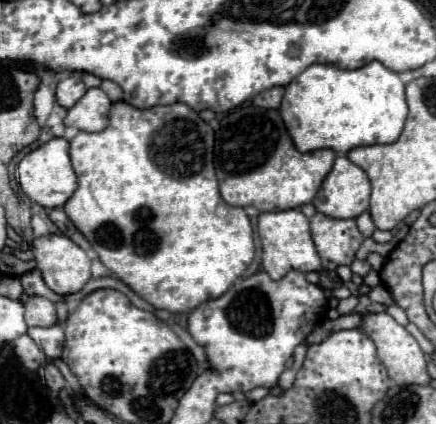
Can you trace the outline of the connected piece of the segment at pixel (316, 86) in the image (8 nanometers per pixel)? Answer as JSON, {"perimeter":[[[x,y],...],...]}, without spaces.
{"perimeter":[[[377,60],[355,70],[341,70],[333,64],[311,64],[285,88],[285,96],[279,108],[279,114],[299,152],[329,148],[343,154],[357,146],[395,142],[403,130],[407,112],[409,108],[405,102],[405,84],[401,82],[397,72],[385,68]]]}

